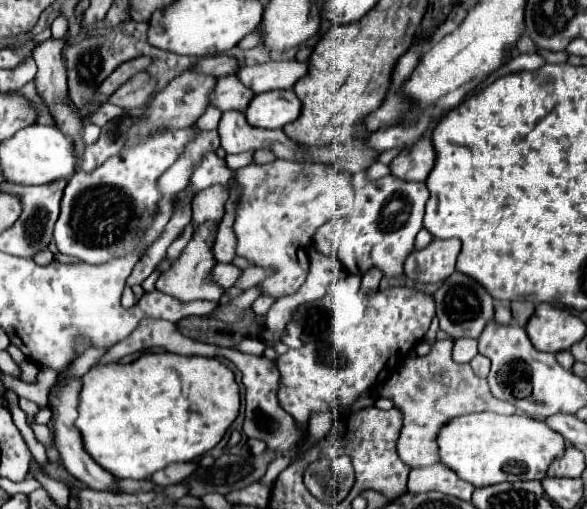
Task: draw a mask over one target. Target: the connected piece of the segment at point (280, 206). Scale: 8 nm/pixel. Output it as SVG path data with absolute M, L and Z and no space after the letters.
M205 154L201 164L195 168L189 188L183 190L177 200L183 200L191 190L193 196L201 190L223 184L229 190L231 180L241 186L241 200L237 204L235 234L237 234L237 256L251 260L255 266L275 268L275 276L263 280L263 294L281 298L295 294L305 282L309 272L307 246L311 246L313 234L321 224L331 218L349 214L351 202L351 174L337 170L329 164L299 164L289 160L275 160L271 164L251 164L245 168L229 170L217 154Z

